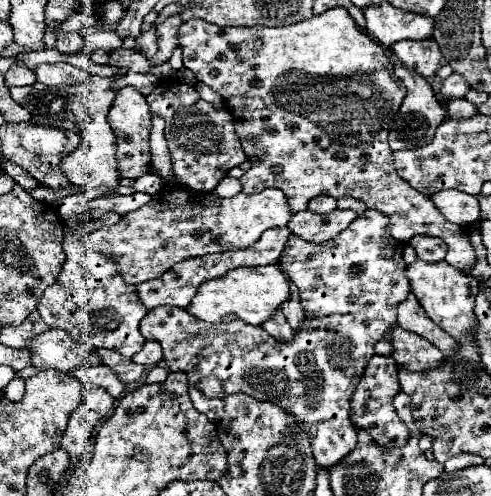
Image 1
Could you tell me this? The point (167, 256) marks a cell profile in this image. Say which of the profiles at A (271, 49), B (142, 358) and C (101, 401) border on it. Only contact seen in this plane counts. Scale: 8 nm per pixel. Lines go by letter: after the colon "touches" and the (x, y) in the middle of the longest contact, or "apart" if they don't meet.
A: touches (277, 189)
B: apart
C: apart

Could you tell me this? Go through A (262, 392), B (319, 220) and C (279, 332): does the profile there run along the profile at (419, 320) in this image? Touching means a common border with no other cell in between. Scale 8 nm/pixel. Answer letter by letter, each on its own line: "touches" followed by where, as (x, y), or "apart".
A: touches (397, 308)
B: apart
C: apart

